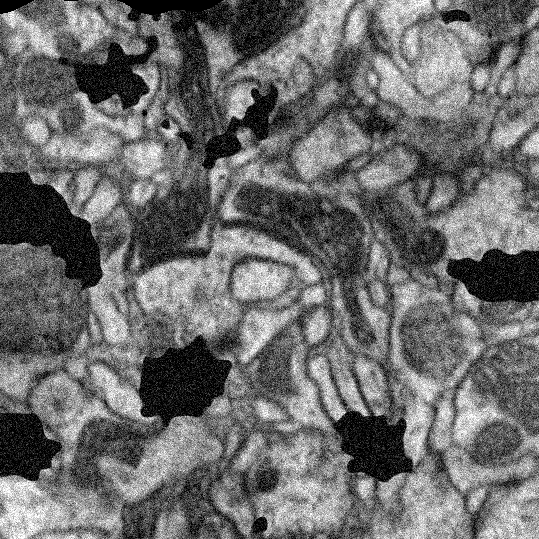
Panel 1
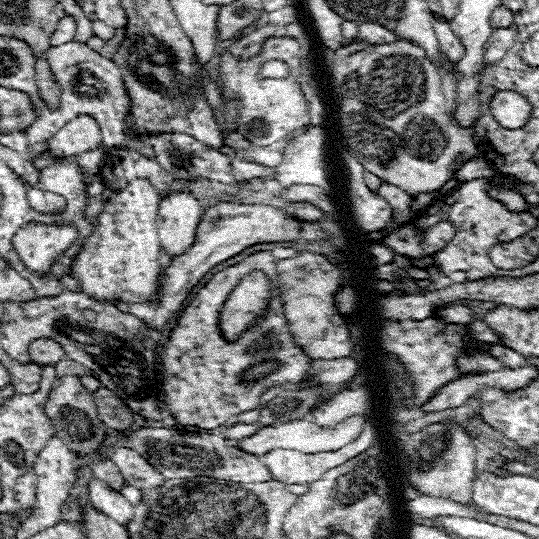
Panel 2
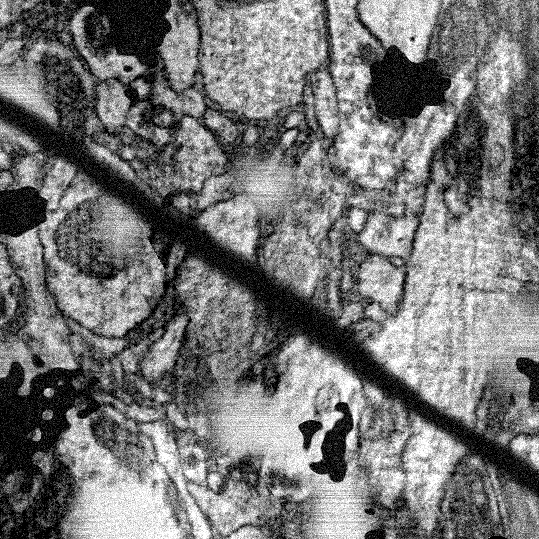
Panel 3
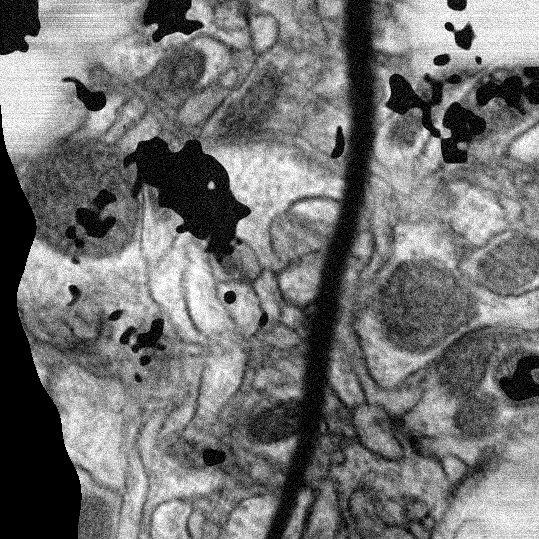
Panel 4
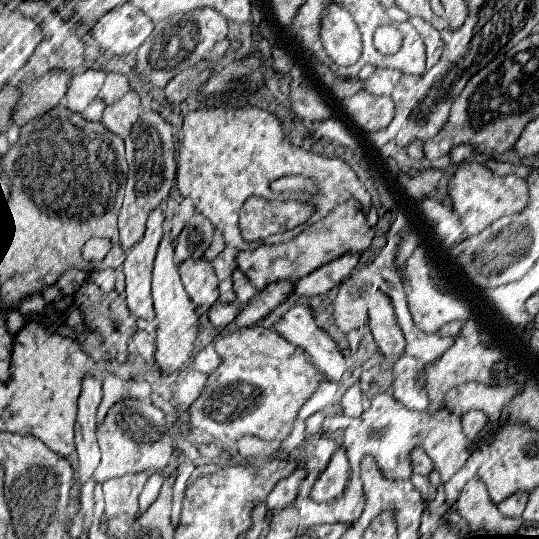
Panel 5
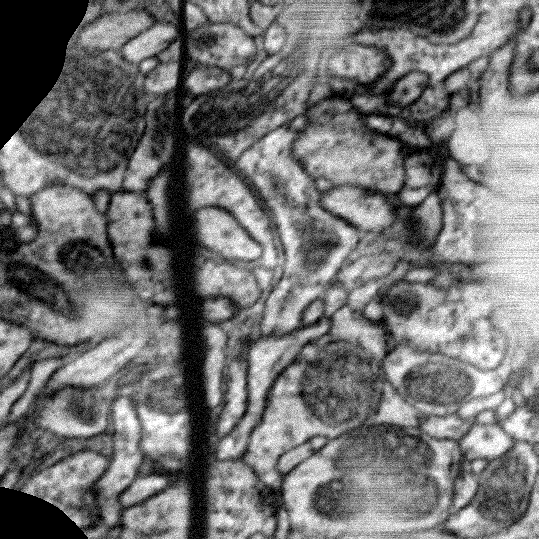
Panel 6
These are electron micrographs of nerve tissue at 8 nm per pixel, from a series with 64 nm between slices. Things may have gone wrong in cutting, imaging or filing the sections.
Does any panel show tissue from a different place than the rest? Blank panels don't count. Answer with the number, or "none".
3

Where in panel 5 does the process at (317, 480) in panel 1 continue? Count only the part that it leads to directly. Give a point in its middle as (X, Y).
(256, 394)

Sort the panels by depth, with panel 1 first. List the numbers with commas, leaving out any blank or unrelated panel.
1, 6, 2, 4, 5

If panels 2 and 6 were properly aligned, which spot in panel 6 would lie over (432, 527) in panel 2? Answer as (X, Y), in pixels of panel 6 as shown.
(0, 374)

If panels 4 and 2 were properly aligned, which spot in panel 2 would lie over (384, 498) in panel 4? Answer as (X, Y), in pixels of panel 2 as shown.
(502, 238)

